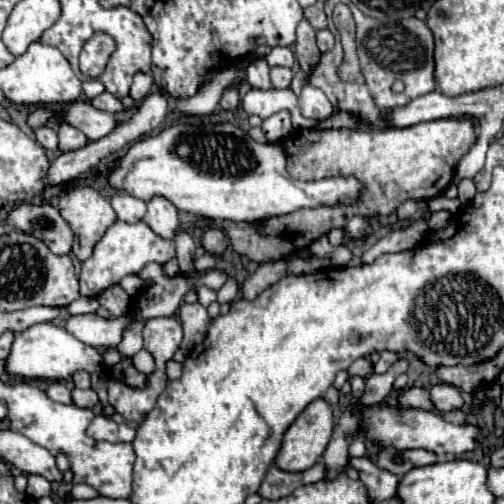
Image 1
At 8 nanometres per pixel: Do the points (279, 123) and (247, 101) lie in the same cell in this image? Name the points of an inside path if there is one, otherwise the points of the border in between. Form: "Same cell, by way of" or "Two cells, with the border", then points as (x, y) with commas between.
Two cells, with the border (263, 121), (266, 118), (270, 118), (270, 116), (277, 114), (278, 112), (288, 111), (291, 118), (293, 129)

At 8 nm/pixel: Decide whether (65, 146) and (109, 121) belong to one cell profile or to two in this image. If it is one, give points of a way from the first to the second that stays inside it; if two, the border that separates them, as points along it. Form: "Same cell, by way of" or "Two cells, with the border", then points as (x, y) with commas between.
Two cells, with the border (59, 123), (71, 124), (72, 126), (74, 126), (74, 128), (78, 128), (78, 130), (81, 130), (86, 135), (86, 138), (88, 138), (89, 141)

